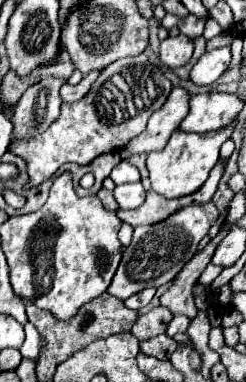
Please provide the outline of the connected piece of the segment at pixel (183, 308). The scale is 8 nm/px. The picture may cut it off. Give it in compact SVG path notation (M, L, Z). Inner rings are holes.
M223 227L219 231L219 235L215 239L209 241L209 245L197 253L183 269L181 273L175 277L171 289L161 297L161 305L169 307L169 311L173 311L173 315L185 315L189 319L193 319L197 315L197 307L195 307L195 297L193 297L193 287L201 275L201 271L209 265L219 241L227 235L229 227Z

